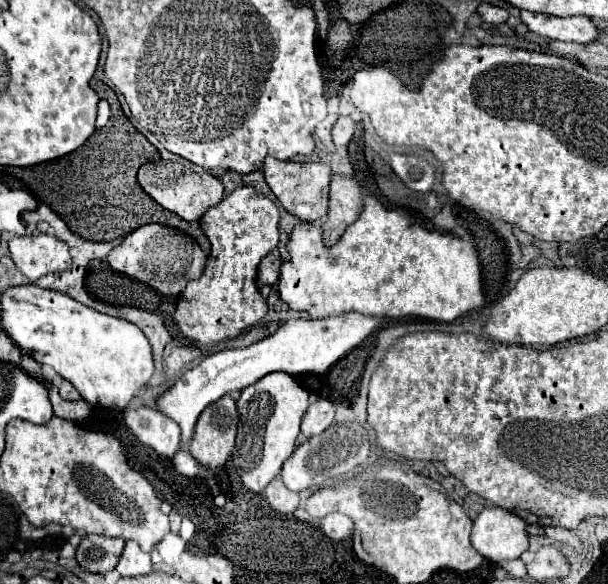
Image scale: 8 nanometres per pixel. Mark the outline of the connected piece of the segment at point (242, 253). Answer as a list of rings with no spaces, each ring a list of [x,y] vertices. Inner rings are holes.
[[[238,187],[200,219],[202,231],[212,243],[212,251],[200,279],[190,281],[178,295],[174,321],[184,337],[202,345],[244,335],[252,325],[268,315],[266,297],[256,283],[258,265],[280,243],[280,213],[276,205],[254,187]]]

